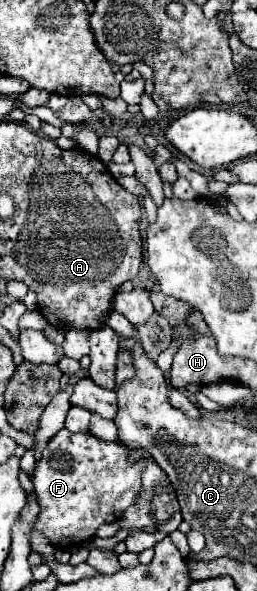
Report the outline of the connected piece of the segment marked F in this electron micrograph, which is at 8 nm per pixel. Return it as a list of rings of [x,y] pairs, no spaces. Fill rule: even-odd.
[[[60,429],[42,451],[42,457],[34,471],[34,491],[38,495],[40,513],[36,519],[36,529],[44,533],[54,547],[70,547],[94,537],[102,523],[116,523],[124,511],[136,503],[142,489],[142,471],[146,469],[146,459],[130,461],[130,447],[116,441],[104,441],[90,433],[72,433]]]

